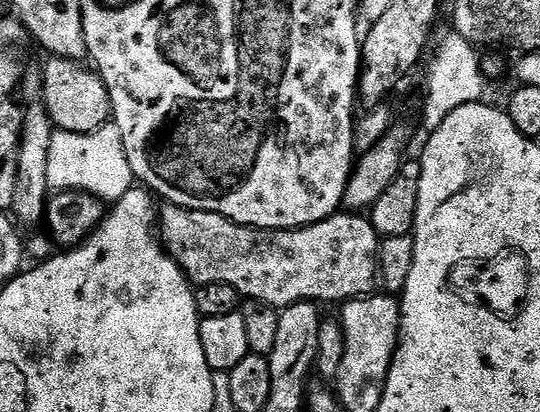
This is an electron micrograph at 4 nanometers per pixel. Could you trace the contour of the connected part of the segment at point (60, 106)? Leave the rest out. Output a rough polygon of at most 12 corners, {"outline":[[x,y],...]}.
{"outline":[[54,56],[42,67],[53,129],[90,134],[109,123],[99,72]]}

